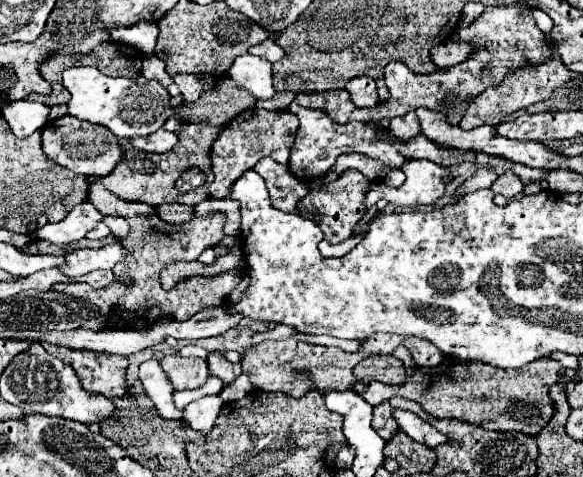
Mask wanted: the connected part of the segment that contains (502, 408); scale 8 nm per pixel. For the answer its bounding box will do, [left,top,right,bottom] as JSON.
[362,345,562,435]

